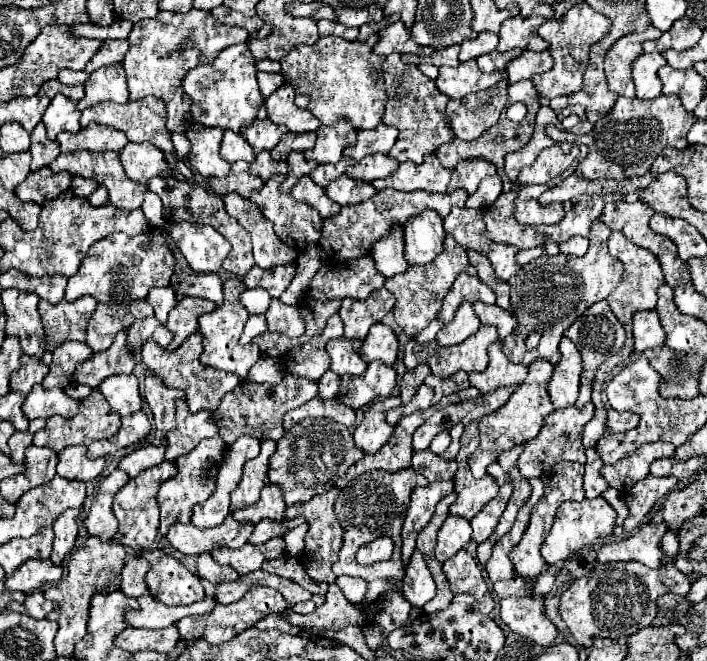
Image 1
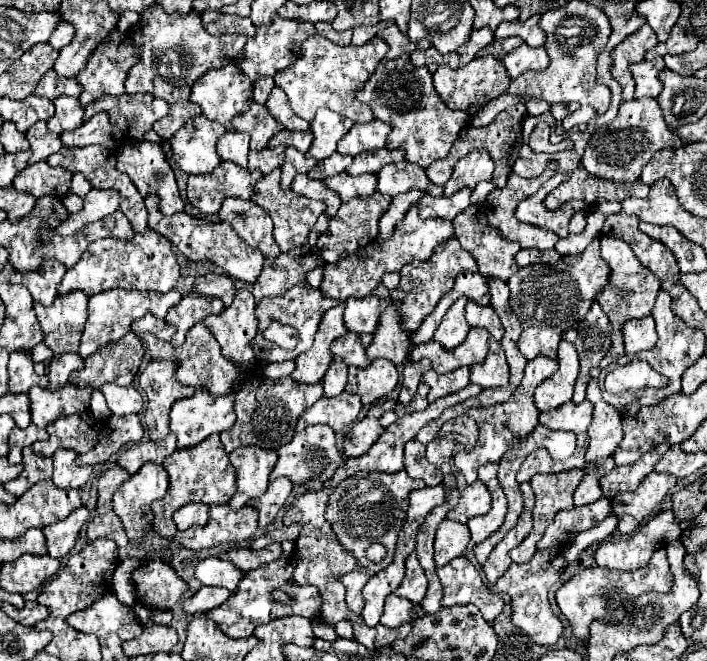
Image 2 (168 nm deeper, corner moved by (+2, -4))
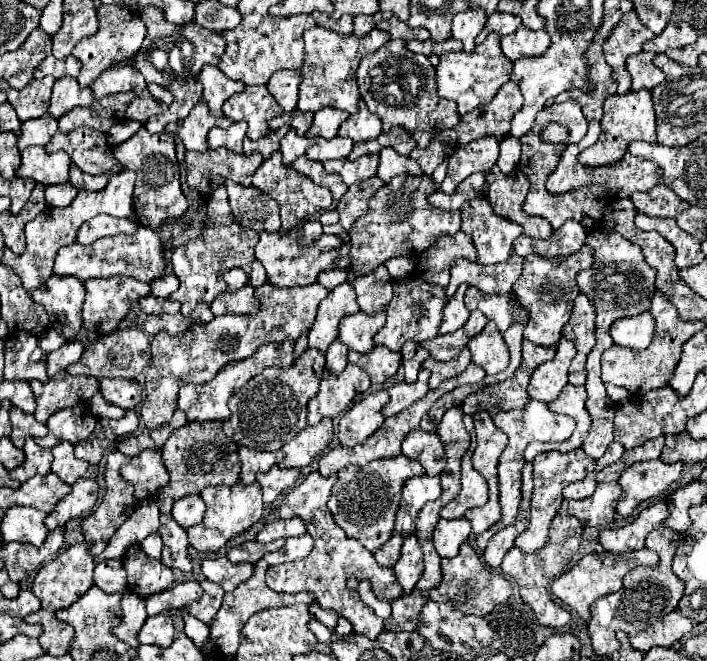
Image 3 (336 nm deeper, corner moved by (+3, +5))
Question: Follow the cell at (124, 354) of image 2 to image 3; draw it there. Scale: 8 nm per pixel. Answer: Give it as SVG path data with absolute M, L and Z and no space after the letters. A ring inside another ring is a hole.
M129 327L127 329L117 329L109 335L101 335L97 341L89 343L83 351L83 357L75 363L67 367L67 373L71 375L91 375L95 379L103 379L103 377L127 377L127 379L135 379L143 373L143 369L149 365L149 335L146 335L137 327Z

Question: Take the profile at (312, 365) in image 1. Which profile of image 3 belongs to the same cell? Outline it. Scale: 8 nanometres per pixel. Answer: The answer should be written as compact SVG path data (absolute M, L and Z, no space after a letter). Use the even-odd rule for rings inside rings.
M349 283L331 289L329 295L319 303L317 317L309 333L309 347L321 349L325 353L327 347L337 339L339 321L357 311L357 295L353 293L353 287Z

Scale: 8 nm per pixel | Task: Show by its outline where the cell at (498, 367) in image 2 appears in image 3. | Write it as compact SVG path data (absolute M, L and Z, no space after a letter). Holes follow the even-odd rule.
M487 321L483 331L477 337L471 337L467 347L471 351L473 363L483 367L487 375L495 375L509 365L509 349L493 321Z

